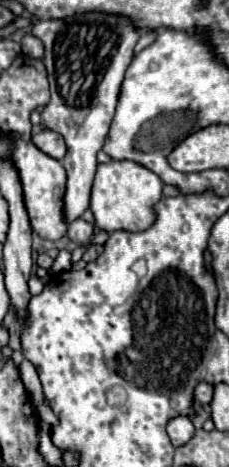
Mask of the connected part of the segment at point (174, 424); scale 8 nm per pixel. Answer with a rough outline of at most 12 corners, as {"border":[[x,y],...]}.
{"border":[[185,415],[167,423],[167,435],[175,447],[193,437],[195,427]]}

